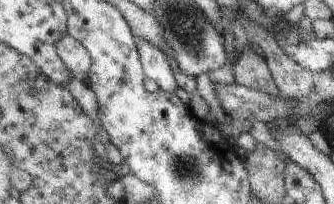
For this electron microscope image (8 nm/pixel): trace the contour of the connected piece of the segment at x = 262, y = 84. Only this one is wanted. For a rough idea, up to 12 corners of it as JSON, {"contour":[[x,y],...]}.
{"contour":[[246,48],[236,82],[281,94],[266,58]]}

